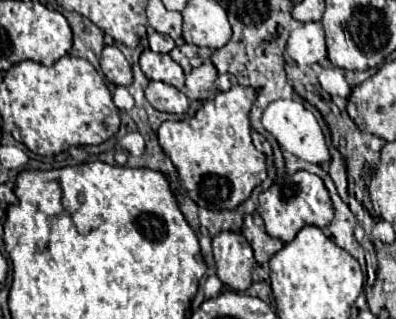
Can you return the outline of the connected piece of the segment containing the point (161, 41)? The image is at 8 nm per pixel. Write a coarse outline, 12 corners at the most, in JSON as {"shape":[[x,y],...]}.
{"shape":[[151,31],[149,47],[159,53],[169,53],[175,41],[169,35]]}

